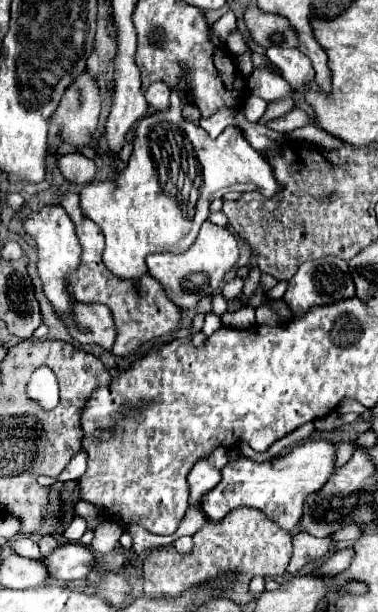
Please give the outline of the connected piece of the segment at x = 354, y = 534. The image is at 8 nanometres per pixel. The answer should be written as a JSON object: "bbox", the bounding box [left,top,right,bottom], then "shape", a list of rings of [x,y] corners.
{"bbox":[334,523,362,543],"shape":[[[350,523],[350,525],[342,527],[342,531],[334,533],[336,541],[352,541],[352,543],[356,543],[360,537],[362,537],[362,527],[356,525],[356,523]]]}

